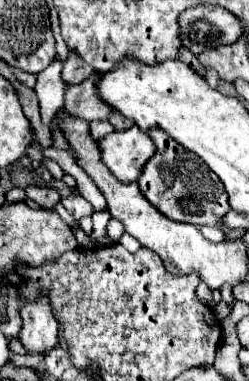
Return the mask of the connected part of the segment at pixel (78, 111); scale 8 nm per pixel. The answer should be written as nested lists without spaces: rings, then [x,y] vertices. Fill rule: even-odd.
[[[94,71],[84,83],[78,85],[68,85],[66,95],[64,95],[64,109],[74,115],[82,117],[86,121],[96,121],[96,119],[108,119],[112,107],[104,103],[98,93],[96,93],[96,83],[100,79],[100,71]]]

